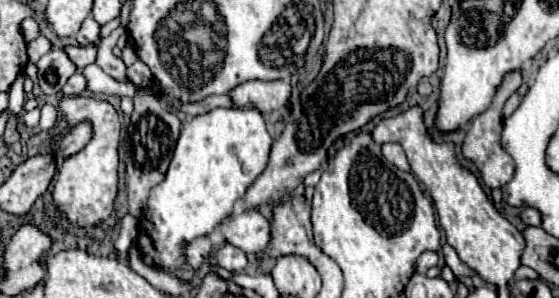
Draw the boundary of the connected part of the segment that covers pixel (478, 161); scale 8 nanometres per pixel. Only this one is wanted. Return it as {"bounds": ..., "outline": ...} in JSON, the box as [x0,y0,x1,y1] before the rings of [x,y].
{"bounds":[462,71,522,189],"outline":[[[510,71],[510,73],[502,79],[500,87],[496,89],[496,95],[494,95],[494,99],[492,99],[492,105],[490,105],[484,113],[480,113],[478,117],[474,117],[474,119],[470,121],[468,131],[466,131],[466,139],[464,139],[464,143],[462,143],[462,155],[464,155],[468,161],[472,161],[472,163],[476,165],[476,169],[480,171],[480,177],[482,177],[484,185],[490,187],[490,189],[506,185],[506,183],[510,181],[510,177],[514,175],[514,161],[512,161],[512,157],[510,157],[510,155],[502,149],[502,145],[500,145],[500,133],[502,133],[502,117],[500,117],[500,111],[502,111],[506,99],[508,99],[512,93],[516,93],[520,85],[522,85],[522,75],[520,75],[520,71]]]}

